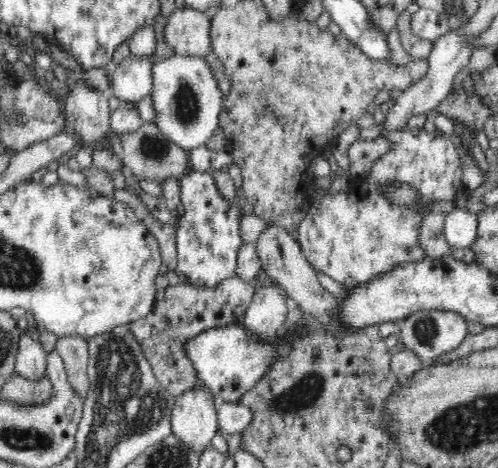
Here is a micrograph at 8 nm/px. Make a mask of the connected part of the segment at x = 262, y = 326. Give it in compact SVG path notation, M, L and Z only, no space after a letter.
M270 281L255 290L252 302L240 321L252 332L254 339L268 341L281 331L290 310L292 307L286 291Z

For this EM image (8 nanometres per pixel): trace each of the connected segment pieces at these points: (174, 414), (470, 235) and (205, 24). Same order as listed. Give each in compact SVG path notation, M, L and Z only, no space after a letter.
M201 380L198 381L201 382L201 386L198 389L194 389L194 392L186 392L175 400L174 409L171 410L170 415L171 434L178 438L184 446L188 446L188 448L194 452L202 452L208 445L210 445L210 440L212 440L212 437L218 430L216 408L219 400L210 394L210 391L206 389L206 386L202 384Z
M454 208L445 215L446 222L446 241L450 250L455 248L468 248L476 240L478 232L478 217L468 209Z
M188 6L176 8L164 27L164 40L176 55L202 56L211 52L211 20L202 11Z

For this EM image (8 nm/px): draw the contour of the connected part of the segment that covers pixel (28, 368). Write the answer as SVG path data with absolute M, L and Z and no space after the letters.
M24 332L22 339L19 341L14 371L15 374L28 380L40 380L42 376L46 376L47 353L35 334Z

